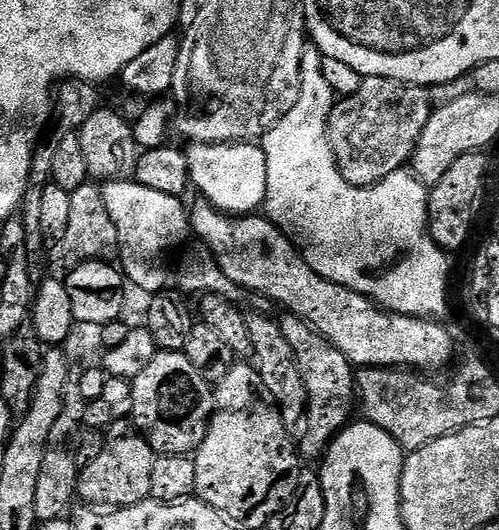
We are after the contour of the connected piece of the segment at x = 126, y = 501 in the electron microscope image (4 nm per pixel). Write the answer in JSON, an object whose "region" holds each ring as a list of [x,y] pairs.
{"region":[[[116,419],[109,429],[109,435],[111,437],[104,442],[103,449],[87,465],[82,465],[77,496],[80,501],[83,499],[84,505],[98,506],[103,510],[128,508],[150,497],[149,477],[157,453],[126,419]]]}

